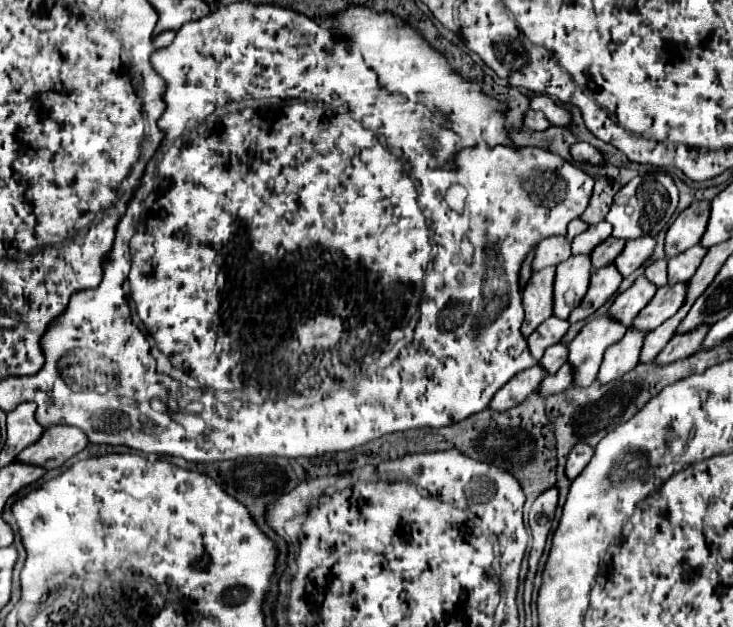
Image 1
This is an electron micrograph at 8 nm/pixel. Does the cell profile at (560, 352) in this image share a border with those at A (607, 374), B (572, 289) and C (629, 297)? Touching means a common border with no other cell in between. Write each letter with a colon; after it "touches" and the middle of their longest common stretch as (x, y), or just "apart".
A: apart
B: apart
C: apart

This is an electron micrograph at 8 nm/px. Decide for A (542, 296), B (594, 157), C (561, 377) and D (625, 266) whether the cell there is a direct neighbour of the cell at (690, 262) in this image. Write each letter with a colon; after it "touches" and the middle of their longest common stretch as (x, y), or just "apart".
A: apart
B: apart
C: apart
D: apart

